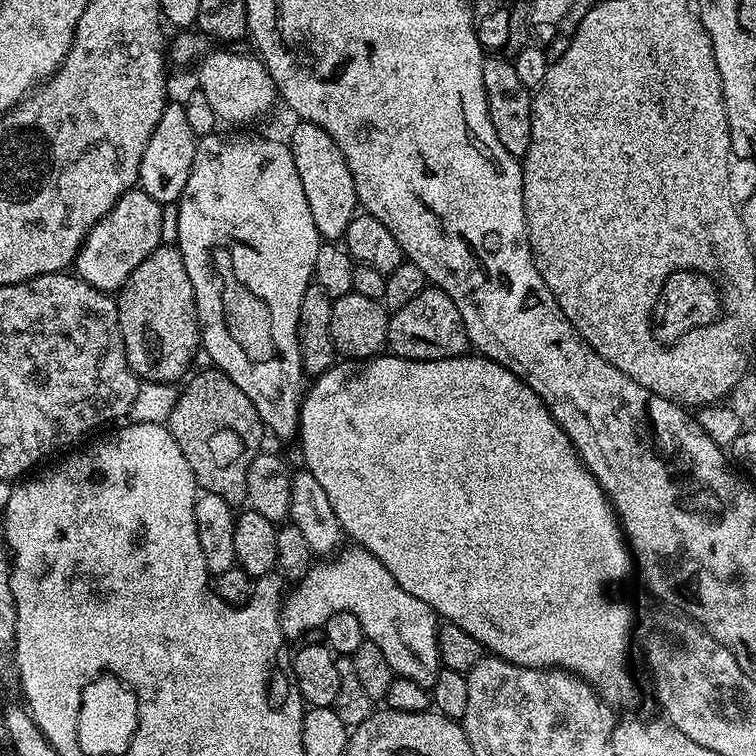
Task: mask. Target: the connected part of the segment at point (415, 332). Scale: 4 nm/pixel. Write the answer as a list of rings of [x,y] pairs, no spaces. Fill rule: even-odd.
[[[429,286],[422,290],[422,294],[418,294],[418,298],[406,302],[406,306],[402,306],[389,315],[387,347],[391,355],[400,356],[403,360],[445,360],[465,355],[470,345],[466,326],[462,322],[462,314],[458,314],[458,306],[454,306],[452,299],[443,290]]]

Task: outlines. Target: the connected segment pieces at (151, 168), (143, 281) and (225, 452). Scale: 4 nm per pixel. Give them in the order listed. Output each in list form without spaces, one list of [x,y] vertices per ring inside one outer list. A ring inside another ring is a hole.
[[[183,103],[165,104],[162,118],[158,118],[158,126],[154,126],[150,142],[146,142],[146,154],[142,154],[139,188],[162,206],[175,205],[186,190],[186,178],[190,178],[190,166],[194,166],[197,139],[194,130],[190,130]]]
[[[179,247],[154,249],[115,293],[126,362],[144,382],[176,382],[201,347],[194,286]]]
[[[217,368],[196,375],[177,395],[166,426],[186,457],[199,489],[218,494],[233,508],[247,499],[247,478],[253,458],[266,437],[266,424],[238,384]]]

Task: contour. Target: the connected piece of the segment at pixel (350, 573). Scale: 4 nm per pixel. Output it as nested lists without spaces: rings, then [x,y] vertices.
[[[359,546],[351,547],[313,563],[312,569],[291,585],[292,593],[285,600],[283,597],[278,608],[282,634],[300,638],[306,630],[323,628],[333,612],[349,612],[362,622],[365,637],[382,650],[396,676],[410,678],[410,682],[431,690],[442,667],[438,654],[440,624],[435,610],[414,594],[406,594],[374,554]]]

